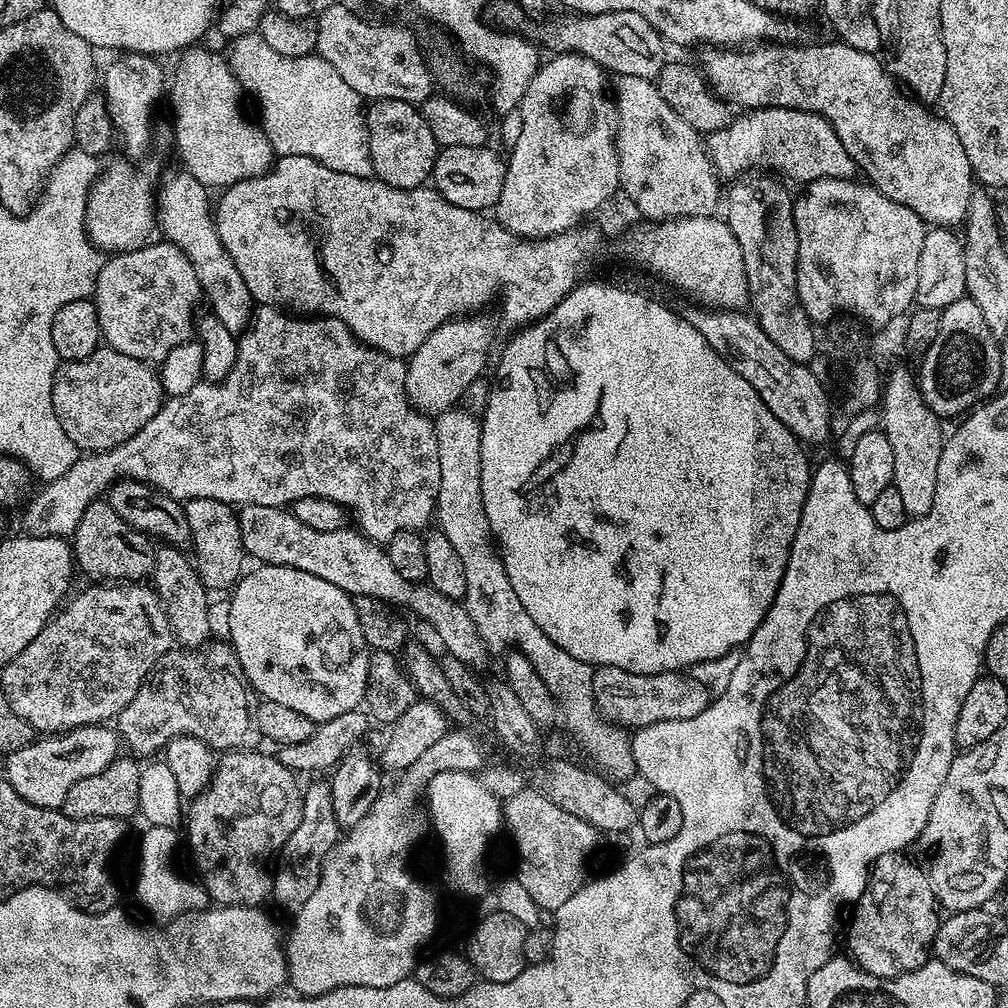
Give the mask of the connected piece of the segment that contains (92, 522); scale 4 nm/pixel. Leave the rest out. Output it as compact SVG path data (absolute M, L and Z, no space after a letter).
M99 498L94 500L85 510L77 530L72 535L73 557L75 565L84 570L92 582L138 582L147 573L155 569L155 549L151 539L143 532L138 531L125 523L118 516L108 500Z

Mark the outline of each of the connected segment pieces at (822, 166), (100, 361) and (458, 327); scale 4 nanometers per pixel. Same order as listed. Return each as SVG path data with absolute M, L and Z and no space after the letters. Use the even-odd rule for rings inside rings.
M797 108L745 111L722 130L707 133L706 151L717 177L728 179L728 182L757 170L767 170L785 181L797 180L801 186L807 186L814 180L852 180L858 172L856 161L846 146L842 146L832 123L816 112Z
M107 346L97 348L95 354L86 359L63 361L54 378L52 396L53 408L68 436L68 442L84 452L107 450L131 438L159 412L164 403L164 391L155 369L118 350L112 354Z
M463 316L448 321L443 326L436 328L427 336L415 354L407 362L406 393L411 401L417 402L431 415L439 415L452 407L462 396L471 389L488 358L490 348L490 328L480 319L480 316Z

